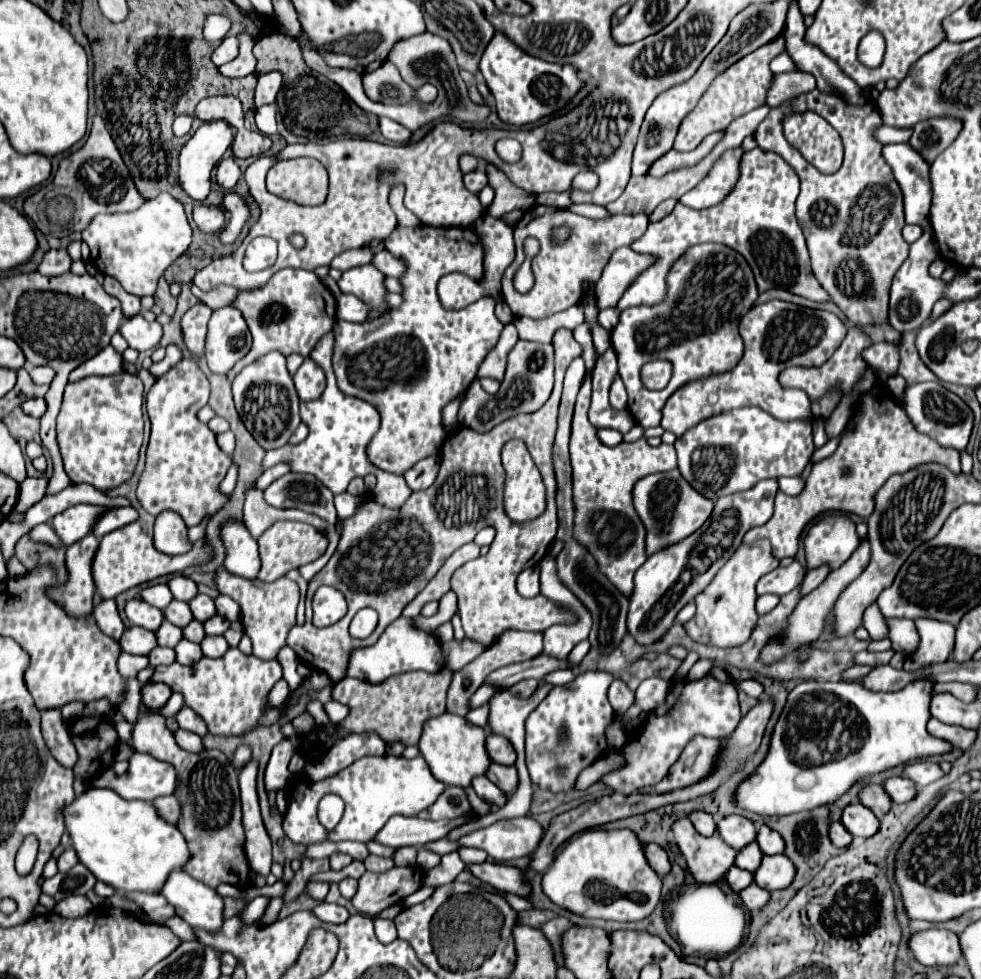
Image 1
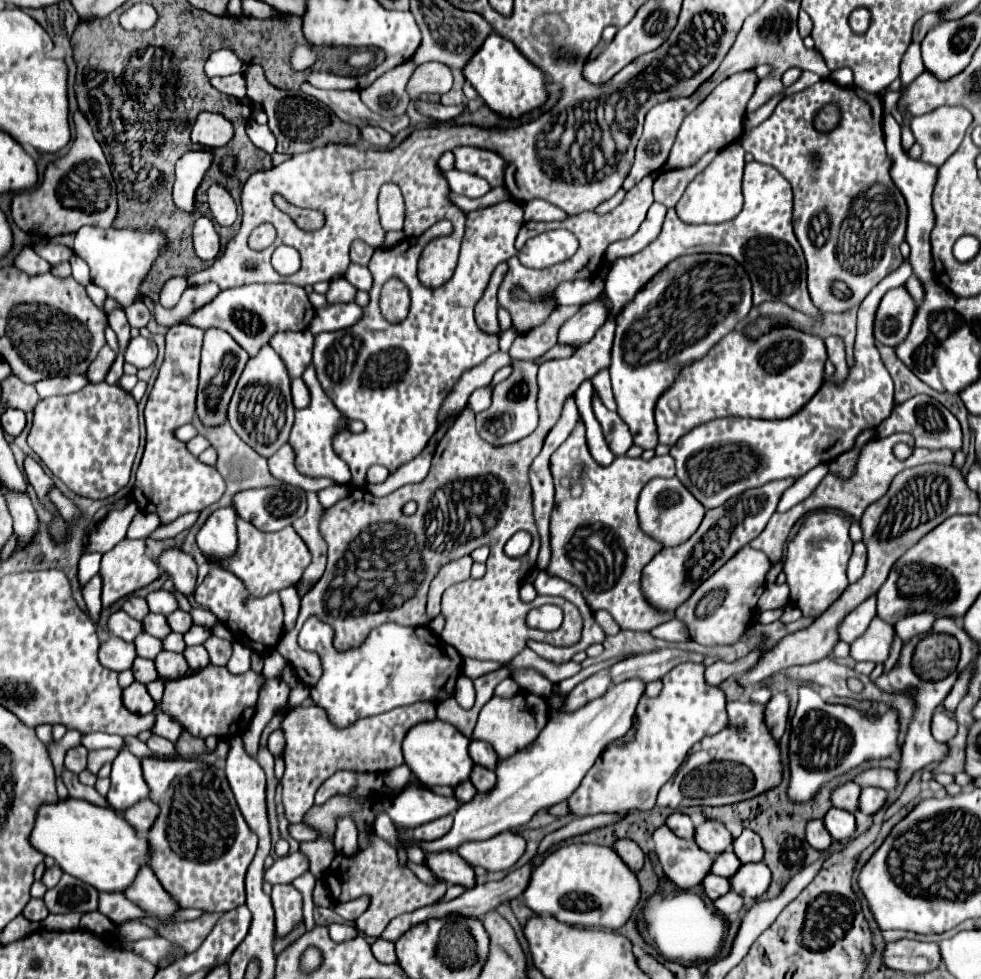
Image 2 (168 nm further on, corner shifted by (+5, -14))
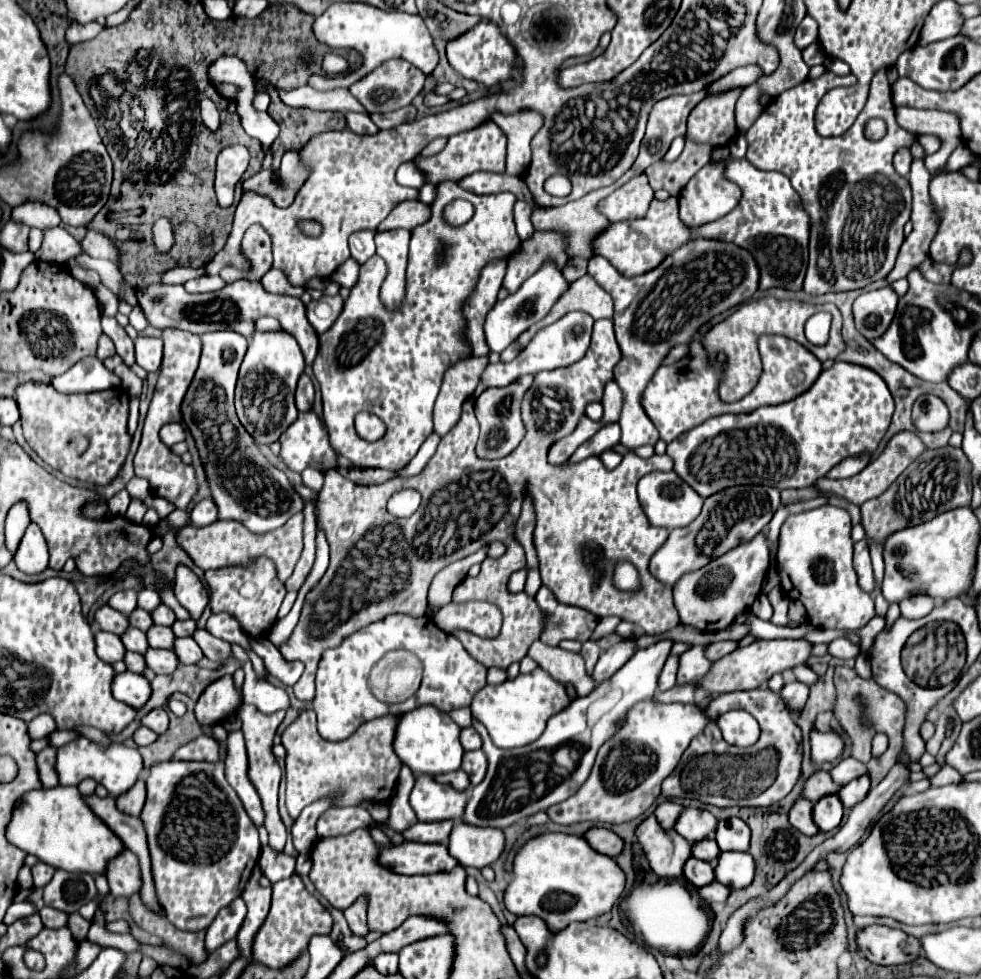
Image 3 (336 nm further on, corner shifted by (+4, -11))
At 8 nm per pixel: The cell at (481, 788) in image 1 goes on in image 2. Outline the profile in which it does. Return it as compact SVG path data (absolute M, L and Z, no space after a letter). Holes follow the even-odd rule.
M467 780L467 784L459 784L459 788L455 788L455 798L461 802L471 802L477 794L477 788Z

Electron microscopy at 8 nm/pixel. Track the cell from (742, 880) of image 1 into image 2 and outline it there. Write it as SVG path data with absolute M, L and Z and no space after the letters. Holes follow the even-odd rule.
M707 876L707 880L703 880L703 886L705 886L705 892L711 900L717 900L721 896L725 896L727 892L731 892L731 882L723 876Z

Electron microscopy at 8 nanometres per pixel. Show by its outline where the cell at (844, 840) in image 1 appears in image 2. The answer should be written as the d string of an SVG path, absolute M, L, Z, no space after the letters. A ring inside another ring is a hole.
M813 820L811 824L807 824L807 842L817 848L819 852L825 852L831 848L833 840L825 828L825 824L821 820Z

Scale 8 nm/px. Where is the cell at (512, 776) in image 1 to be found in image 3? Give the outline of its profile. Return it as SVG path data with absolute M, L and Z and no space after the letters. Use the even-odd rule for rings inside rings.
M482 749L466 751L464 757L462 757L462 769L468 773L472 785L478 785L484 779L486 765L488 763L486 763L486 757L484 757L484 751Z

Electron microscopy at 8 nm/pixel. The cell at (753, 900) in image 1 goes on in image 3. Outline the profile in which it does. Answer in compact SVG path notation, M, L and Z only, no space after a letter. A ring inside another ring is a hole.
M712 881L712 883L708 883L708 885L704 885L704 887L698 889L698 895L700 895L706 903L712 903L712 901L724 903L724 901L728 899L728 893L730 893L730 889L728 889L726 885L720 885L718 881Z

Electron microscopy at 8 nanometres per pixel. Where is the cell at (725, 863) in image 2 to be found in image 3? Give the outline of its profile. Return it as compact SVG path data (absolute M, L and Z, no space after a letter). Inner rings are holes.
M710 837L692 845L692 857L708 861L710 865L716 865L716 853L720 853L720 849L718 849L716 841Z

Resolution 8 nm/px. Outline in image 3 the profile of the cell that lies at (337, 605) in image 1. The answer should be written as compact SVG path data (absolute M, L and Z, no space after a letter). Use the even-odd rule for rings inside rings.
M388 615L368 627L352 633L336 649L330 649L322 655L318 673L316 673L316 697L312 707L318 715L318 733L326 741L342 741L356 731L368 719L384 715L402 715L420 705L434 705L444 713L450 713L460 707L468 707L476 691L486 685L486 667L468 655L462 643L442 629L436 627L430 615L410 617L410 615ZM388 649L412 649L424 665L424 685L416 697L404 701L404 705L384 705L368 693L368 669L384 655Z

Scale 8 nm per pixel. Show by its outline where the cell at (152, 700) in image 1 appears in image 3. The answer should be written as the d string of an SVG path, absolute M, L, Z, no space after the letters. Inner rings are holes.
M124 671L116 673L112 679L112 695L116 701L122 701L130 707L142 707L150 697L150 683L144 675Z

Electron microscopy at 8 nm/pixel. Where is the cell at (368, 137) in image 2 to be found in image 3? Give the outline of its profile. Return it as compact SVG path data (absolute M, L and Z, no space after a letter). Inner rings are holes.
M346 113L346 125L350 131L360 133L360 135L378 133L378 127L372 123L370 115L366 115L366 113Z

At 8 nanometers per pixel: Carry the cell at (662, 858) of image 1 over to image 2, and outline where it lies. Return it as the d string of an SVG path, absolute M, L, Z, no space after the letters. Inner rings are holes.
M619 840L615 842L615 850L621 856L621 860L633 870L639 872L645 866L645 854L633 840Z

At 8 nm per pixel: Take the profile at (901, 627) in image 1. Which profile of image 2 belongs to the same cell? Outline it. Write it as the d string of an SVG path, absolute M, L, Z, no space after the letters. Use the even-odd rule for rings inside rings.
M873 618L867 632L851 644L851 656L857 662L871 660L875 664L883 664L891 654L893 638L895 638L893 626L885 624L879 618Z

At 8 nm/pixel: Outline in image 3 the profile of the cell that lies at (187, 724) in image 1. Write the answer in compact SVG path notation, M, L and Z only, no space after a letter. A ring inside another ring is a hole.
M158 707L158 709L152 709L148 715L142 717L142 725L152 729L154 733L164 733L168 729L168 715L166 715L166 709L164 707Z

